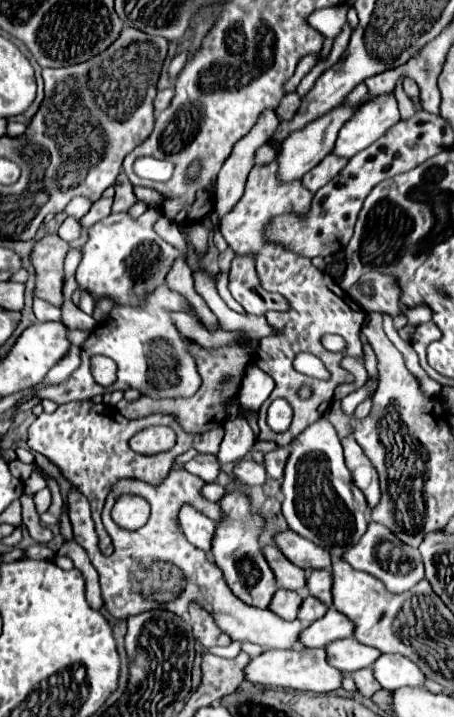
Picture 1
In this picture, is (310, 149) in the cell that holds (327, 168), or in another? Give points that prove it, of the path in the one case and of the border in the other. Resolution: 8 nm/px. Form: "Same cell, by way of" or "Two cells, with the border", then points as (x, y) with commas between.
Two cells, with the border (301, 180), (308, 171), (311, 171), (326, 155), (332, 152)

